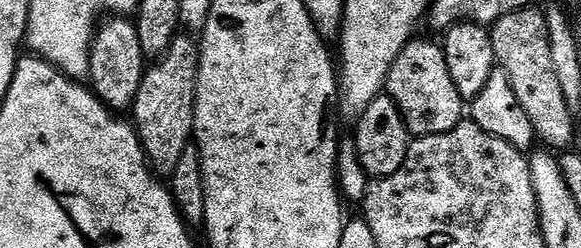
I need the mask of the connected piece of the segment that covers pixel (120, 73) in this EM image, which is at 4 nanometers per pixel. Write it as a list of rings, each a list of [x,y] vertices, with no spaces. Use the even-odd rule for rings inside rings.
[[[106,18],[97,25],[94,39],[90,42],[90,75],[88,80],[92,85],[94,95],[107,108],[111,110],[129,109],[133,105],[147,67],[148,60],[142,54],[138,25],[133,19]]]

